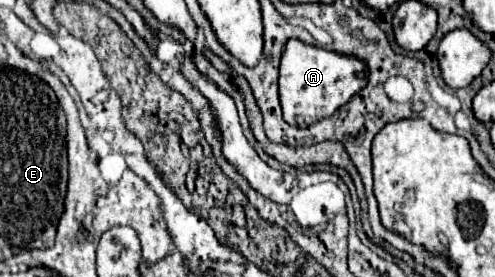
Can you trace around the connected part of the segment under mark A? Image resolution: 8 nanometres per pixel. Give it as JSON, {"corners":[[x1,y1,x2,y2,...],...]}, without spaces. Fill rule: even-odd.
{"corners":[[292,38,284,46,280,62,278,92,280,92,282,116,290,126,306,128,310,124,316,124,332,116,356,92,360,92,366,86,366,82,368,82,366,64,362,60,328,52,324,48,316,48]]}

